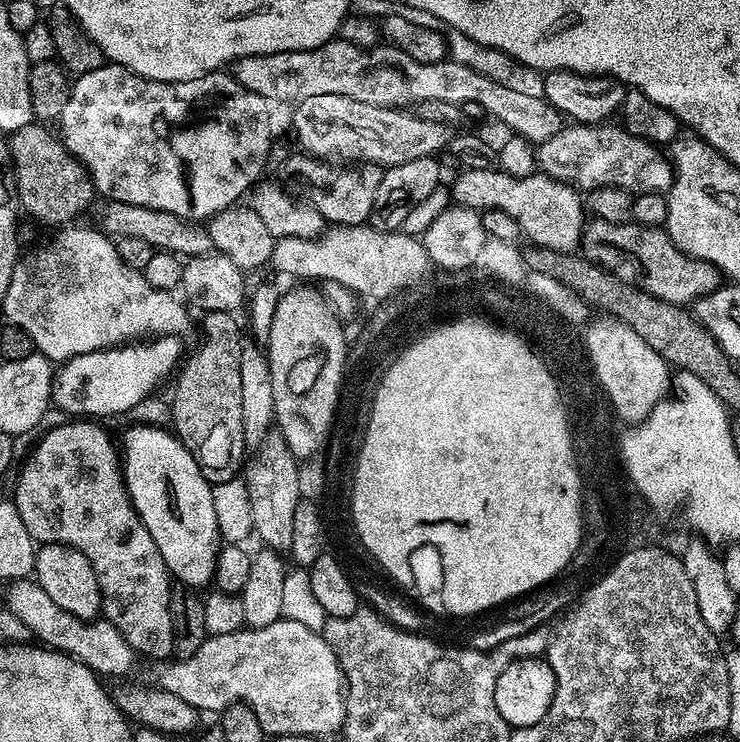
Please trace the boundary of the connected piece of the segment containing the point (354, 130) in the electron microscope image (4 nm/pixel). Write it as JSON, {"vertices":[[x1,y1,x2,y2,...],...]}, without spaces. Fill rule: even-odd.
{"vertices":[[318,94,314,98,301,100,291,112,292,132,296,135,295,147,318,160,329,162,359,162,377,164,381,169,393,168,402,162,414,162,414,158,443,153,454,135,451,127,436,121,426,121,411,111,369,106,366,102,358,102,358,98,346,98,346,94]]}

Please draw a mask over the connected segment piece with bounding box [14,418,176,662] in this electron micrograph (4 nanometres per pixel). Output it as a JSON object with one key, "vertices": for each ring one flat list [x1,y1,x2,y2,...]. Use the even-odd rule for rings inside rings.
{"vertices":[[72,418,67,421,69,424,60,424,57,428,52,428,40,441,36,444,36,449,32,452,32,457,24,464,24,469,20,472,20,477,16,480,16,493,14,499,19,514,22,516,23,525,29,530,35,543,42,544,65,544,74,550,78,550,82,554,86,554,86,558,90,562,90,566,94,566,94,574,98,578,98,586,100,587,100,606,102,609,103,619,106,619,115,626,122,634,122,638,126,638,126,642,141,657,153,656,156,662,164,662,173,655,172,647,176,639,174,638,174,622,170,614,170,594,174,587,174,581,168,574,166,562,162,562,162,554,158,554,158,546,154,542,154,538,150,538,150,530,146,530,146,526,138,518,138,514,132,505,132,499,128,497,128,488,124,485,124,470,122,467,122,456,118,451,118,444,112,441,112,436,103,428,103,423,97,422,92,418]]}

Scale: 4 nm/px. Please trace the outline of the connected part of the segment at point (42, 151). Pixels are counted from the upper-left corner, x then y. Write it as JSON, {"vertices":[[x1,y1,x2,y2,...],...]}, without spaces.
{"vertices":[[33,122,22,126,22,130,8,136,10,167,16,181,16,199,21,209,44,224,68,226,75,216,80,216,88,207,93,207,92,199,98,193,92,185,87,170,64,147,59,135,47,132,45,125]]}

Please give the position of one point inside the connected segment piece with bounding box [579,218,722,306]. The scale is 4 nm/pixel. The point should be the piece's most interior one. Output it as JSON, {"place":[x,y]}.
{"place":[645,257]}

